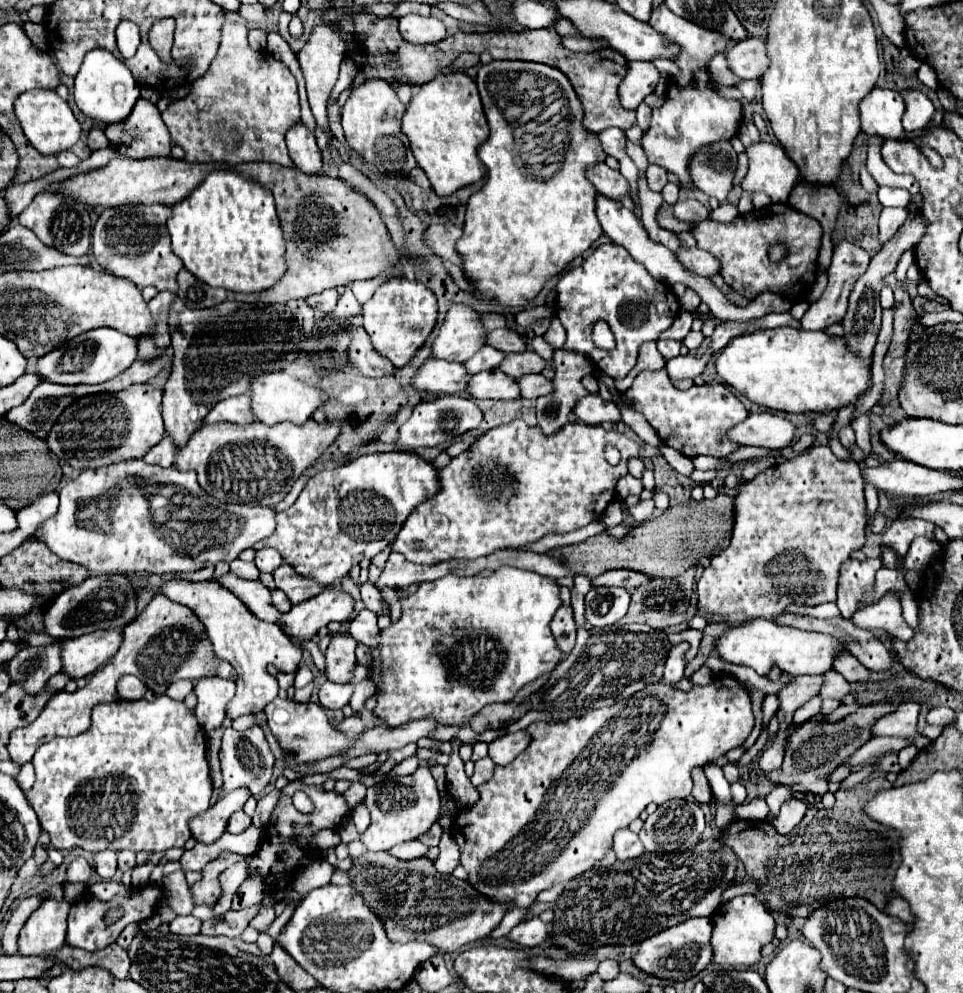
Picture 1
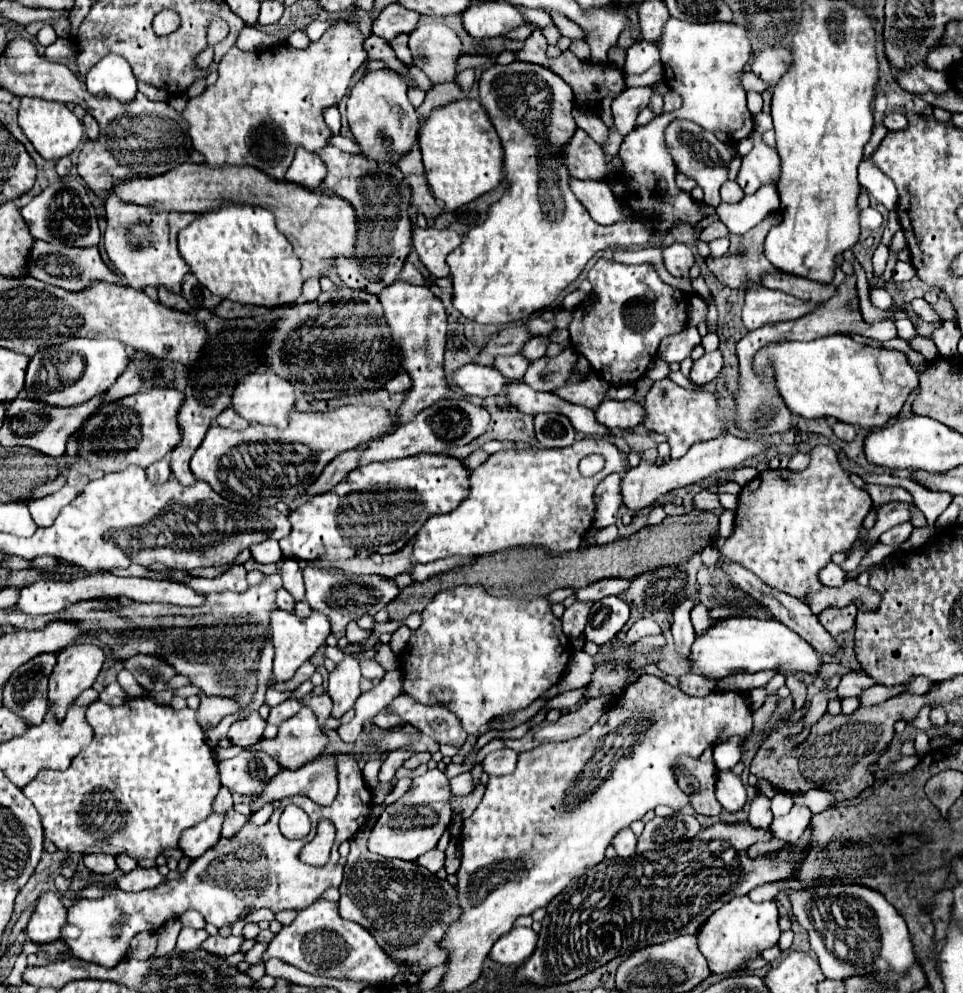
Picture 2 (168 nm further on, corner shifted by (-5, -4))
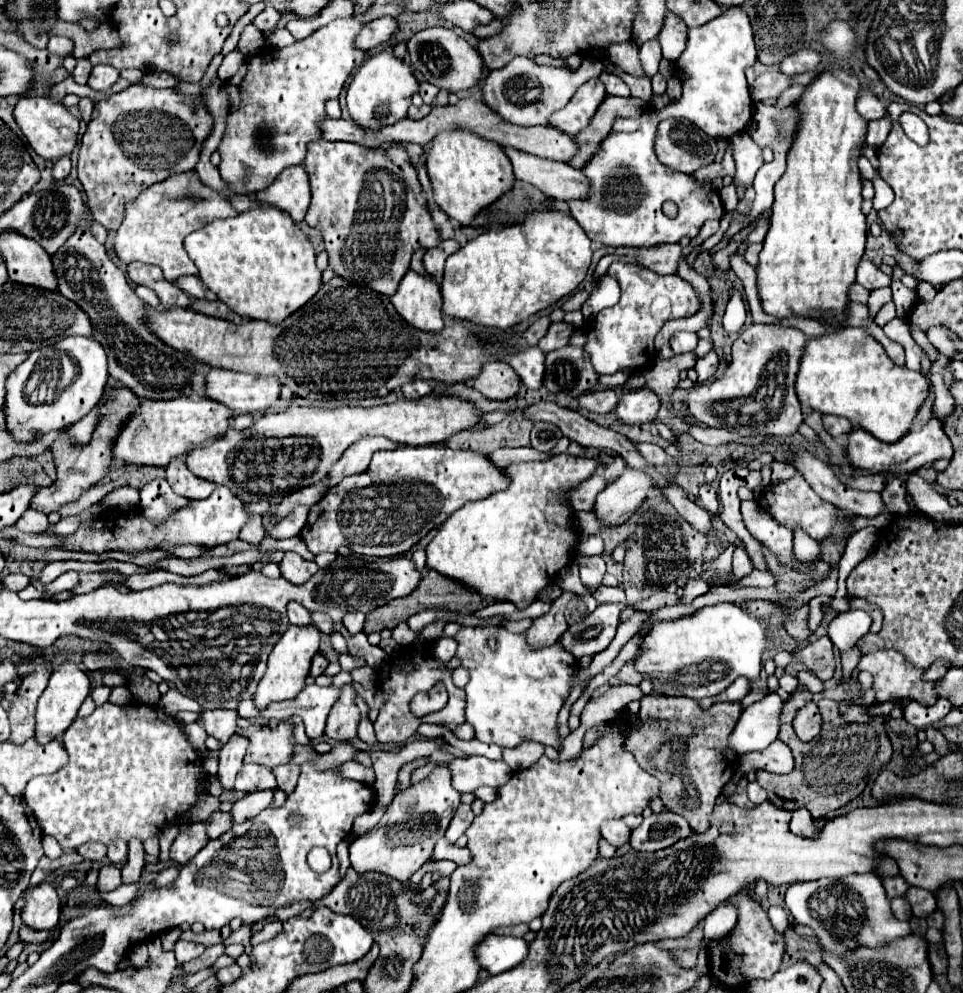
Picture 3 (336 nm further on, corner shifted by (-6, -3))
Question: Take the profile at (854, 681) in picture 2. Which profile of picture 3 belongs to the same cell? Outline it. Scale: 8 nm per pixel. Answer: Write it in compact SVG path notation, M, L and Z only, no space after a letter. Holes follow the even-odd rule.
M875 651L863 655L857 663L857 673L869 671L873 675L873 691L877 701L911 697L923 705L931 705L937 699L933 683L921 681L923 669L911 667L897 651Z

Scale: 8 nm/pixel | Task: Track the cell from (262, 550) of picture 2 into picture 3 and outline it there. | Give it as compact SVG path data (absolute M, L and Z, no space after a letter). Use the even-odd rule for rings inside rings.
M255 515L255 519L251 519L251 523L247 523L247 527L243 527L241 539L247 541L247 543L251 543L253 547L257 547L265 539L265 531L263 531L263 525L259 523L257 515Z

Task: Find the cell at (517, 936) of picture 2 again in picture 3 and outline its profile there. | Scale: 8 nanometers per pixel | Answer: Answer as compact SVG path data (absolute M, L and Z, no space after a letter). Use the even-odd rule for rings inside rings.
M487 935L487 939L479 943L479 961L491 975L499 975L511 967L517 967L525 961L527 953L529 943L523 937Z

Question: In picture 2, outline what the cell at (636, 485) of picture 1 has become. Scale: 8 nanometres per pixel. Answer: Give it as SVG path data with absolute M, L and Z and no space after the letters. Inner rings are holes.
M610 474L598 484L594 492L594 524L592 528L606 528L614 524L618 518L618 508L622 506L622 496L620 496L620 474Z

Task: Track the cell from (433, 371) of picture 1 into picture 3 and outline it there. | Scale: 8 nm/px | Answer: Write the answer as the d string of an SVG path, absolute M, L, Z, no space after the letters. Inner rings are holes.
M489 361L473 379L473 387L491 399L511 399L517 395L519 377L507 363Z

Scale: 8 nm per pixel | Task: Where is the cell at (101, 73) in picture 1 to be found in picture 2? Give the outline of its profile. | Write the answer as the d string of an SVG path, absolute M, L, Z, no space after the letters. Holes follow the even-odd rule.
M116 54L104 56L96 66L92 66L84 82L88 92L106 92L120 102L130 102L136 94L136 78L130 70L130 64Z

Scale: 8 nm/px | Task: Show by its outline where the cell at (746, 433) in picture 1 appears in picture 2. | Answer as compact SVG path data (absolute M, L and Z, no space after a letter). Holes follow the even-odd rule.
M722 434L716 440L708 440L708 442L700 442L700 444L690 446L690 450L678 460L668 460L662 464L642 460L636 468L630 468L622 476L622 484L620 484L622 504L634 512L644 510L646 506L652 506L662 494L690 486L690 484L696 484L696 482L704 480L706 476L712 476L712 474L722 472L722 470L734 470L740 466L742 460L756 456L758 452L762 452L766 448L768 448L768 444L762 440L746 440L746 438Z

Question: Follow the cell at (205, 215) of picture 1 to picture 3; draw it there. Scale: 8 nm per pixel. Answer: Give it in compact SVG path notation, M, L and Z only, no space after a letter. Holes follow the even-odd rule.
M253 207L229 219L217 219L203 229L185 237L185 249L199 269L201 281L239 315L263 319L269 323L281 323L287 315L303 307L321 285L321 271L315 267L315 251L305 233L295 221L275 207Z

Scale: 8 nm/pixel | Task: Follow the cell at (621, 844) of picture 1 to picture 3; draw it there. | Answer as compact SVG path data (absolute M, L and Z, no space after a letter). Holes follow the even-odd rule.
M619 819L619 821L611 821L611 823L603 823L601 835L603 835L603 839L607 839L613 847L623 847L625 843L629 843L631 829Z

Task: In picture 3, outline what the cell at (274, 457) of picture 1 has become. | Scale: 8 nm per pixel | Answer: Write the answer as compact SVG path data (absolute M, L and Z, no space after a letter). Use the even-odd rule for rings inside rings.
M427 395L417 401L413 399L397 399L389 405L377 405L377 407L299 407L291 405L281 413L267 413L261 417L261 421L255 421L253 427L245 431L227 429L227 433L219 439L215 439L211 445L193 449L187 453L187 467L191 473L195 473L201 479L207 479L215 485L227 485L243 503L257 503L263 499L281 499L289 493L295 493L303 487L315 485L317 481L325 479L329 469L341 459L343 451L351 447L355 441L367 435L383 435L395 443L401 445L433 445L433 443L445 443L451 435L469 429L475 425L475 419L479 419L479 411L471 407L465 399L455 397L437 397Z

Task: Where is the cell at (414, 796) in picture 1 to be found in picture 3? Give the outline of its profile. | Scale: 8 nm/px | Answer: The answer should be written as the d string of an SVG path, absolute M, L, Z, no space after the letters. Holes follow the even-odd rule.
M445 765L437 767L427 775L427 779L395 795L379 825L351 843L351 867L359 873L381 871L385 875L391 875L393 879L407 881L433 855L437 839L445 835L445 829L459 807L459 795L461 793L451 785L449 769ZM415 815L419 819L411 819Z

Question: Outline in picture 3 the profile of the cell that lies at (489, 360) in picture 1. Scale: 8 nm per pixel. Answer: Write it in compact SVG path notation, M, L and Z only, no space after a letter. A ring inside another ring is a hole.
M525 347L511 355L509 365L527 389L539 389L543 379L543 359L545 355L537 347Z

